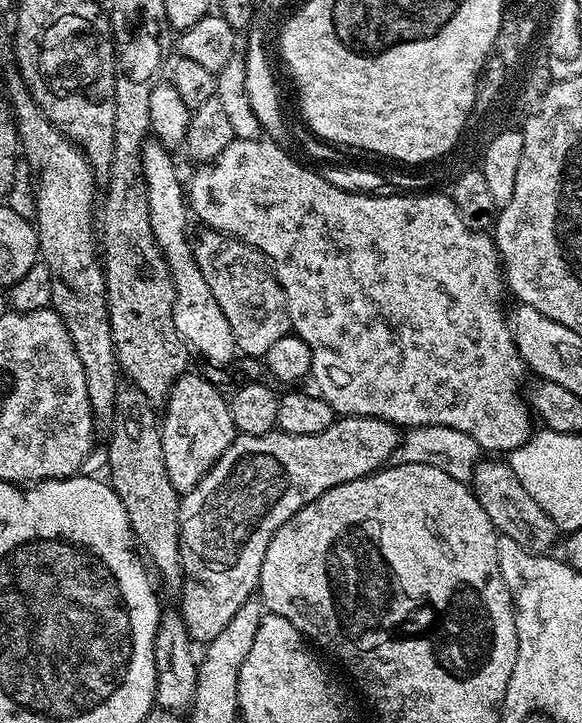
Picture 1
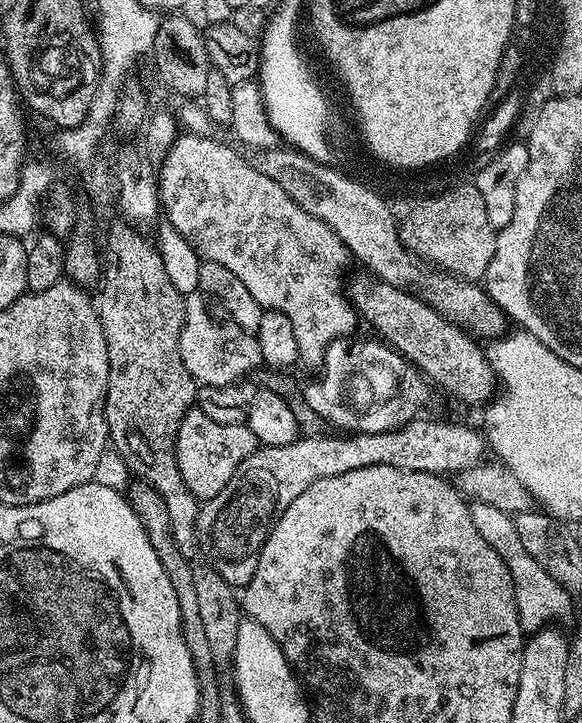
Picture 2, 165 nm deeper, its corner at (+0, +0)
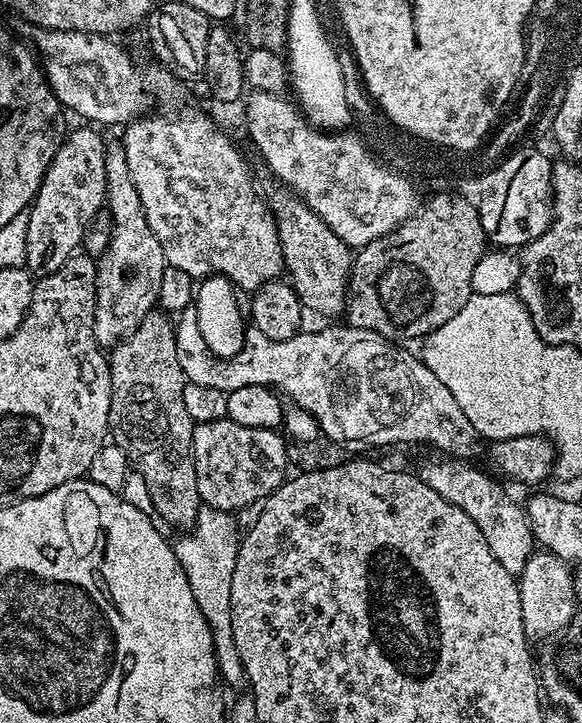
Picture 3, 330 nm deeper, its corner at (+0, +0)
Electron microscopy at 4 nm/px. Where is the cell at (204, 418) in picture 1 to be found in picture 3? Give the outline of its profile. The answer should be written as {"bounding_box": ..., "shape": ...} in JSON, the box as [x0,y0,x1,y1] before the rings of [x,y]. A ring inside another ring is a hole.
{"bounding_box":[192,418,290,514],"shape":[[[227,418],[193,427],[192,457],[201,501],[229,514],[251,504],[259,505],[284,483],[284,471],[290,468],[287,443],[277,429],[238,426],[238,422]]]}

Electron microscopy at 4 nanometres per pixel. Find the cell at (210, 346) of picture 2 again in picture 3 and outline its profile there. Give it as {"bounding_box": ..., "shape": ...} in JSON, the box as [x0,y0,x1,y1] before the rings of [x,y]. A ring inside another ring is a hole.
{"bounding_box":[174,306,478,458],"shape":[[[189,306],[179,313],[178,319],[175,321],[174,327],[176,330],[176,357],[178,358],[178,366],[182,366],[182,374],[185,381],[198,386],[210,386],[213,390],[222,390],[229,393],[234,390],[239,390],[241,386],[266,386],[273,390],[279,390],[285,397],[289,396],[291,403],[298,408],[305,408],[314,419],[320,424],[320,430],[325,436],[329,436],[337,442],[349,442],[348,440],[361,440],[364,444],[430,444],[440,450],[449,450],[449,455],[458,458],[468,458],[473,450],[478,434],[474,430],[473,423],[470,422],[466,414],[462,411],[462,406],[454,399],[454,394],[450,393],[438,376],[434,374],[428,366],[424,364],[423,359],[412,352],[407,352],[407,347],[401,346],[399,343],[387,340],[382,334],[371,332],[365,328],[354,328],[347,323],[341,322],[337,328],[320,328],[317,332],[307,332],[301,330],[297,332],[294,338],[286,338],[285,340],[271,340],[266,338],[266,334],[262,334],[262,330],[246,327],[245,344],[242,346],[238,354],[233,357],[218,357],[211,352],[206,346],[205,339],[202,338],[201,331],[198,330],[198,316],[195,314],[194,307]]]}

